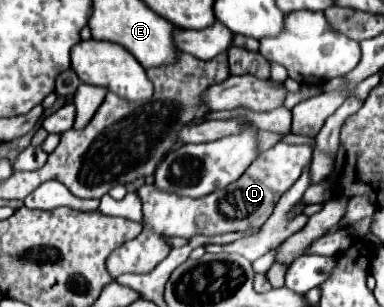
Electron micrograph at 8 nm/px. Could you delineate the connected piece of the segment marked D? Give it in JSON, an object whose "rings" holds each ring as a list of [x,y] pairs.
{"rings":[[[278,142],[270,150],[262,152],[236,182],[206,194],[204,198],[184,198],[176,192],[168,194],[164,190],[156,190],[154,184],[144,184],[138,190],[144,212],[144,230],[134,240],[128,240],[110,254],[106,264],[108,272],[112,278],[118,278],[126,272],[150,272],[170,252],[170,248],[164,244],[164,236],[190,238],[196,234],[224,234],[262,226],[270,218],[278,198],[300,178],[310,162],[312,146]]]}

